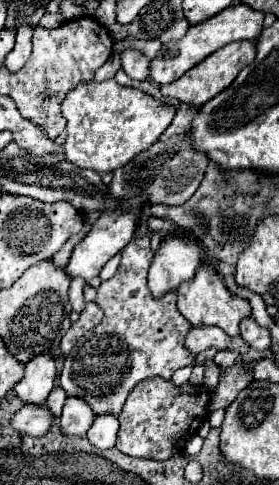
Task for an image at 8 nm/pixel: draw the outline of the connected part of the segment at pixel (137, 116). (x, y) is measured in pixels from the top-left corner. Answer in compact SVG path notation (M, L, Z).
M116 80L82 82L62 102L62 116L66 118L66 158L80 168L90 168L100 174L112 172L150 148L168 128L174 114L176 108L170 102L156 100L138 88L120 86Z

